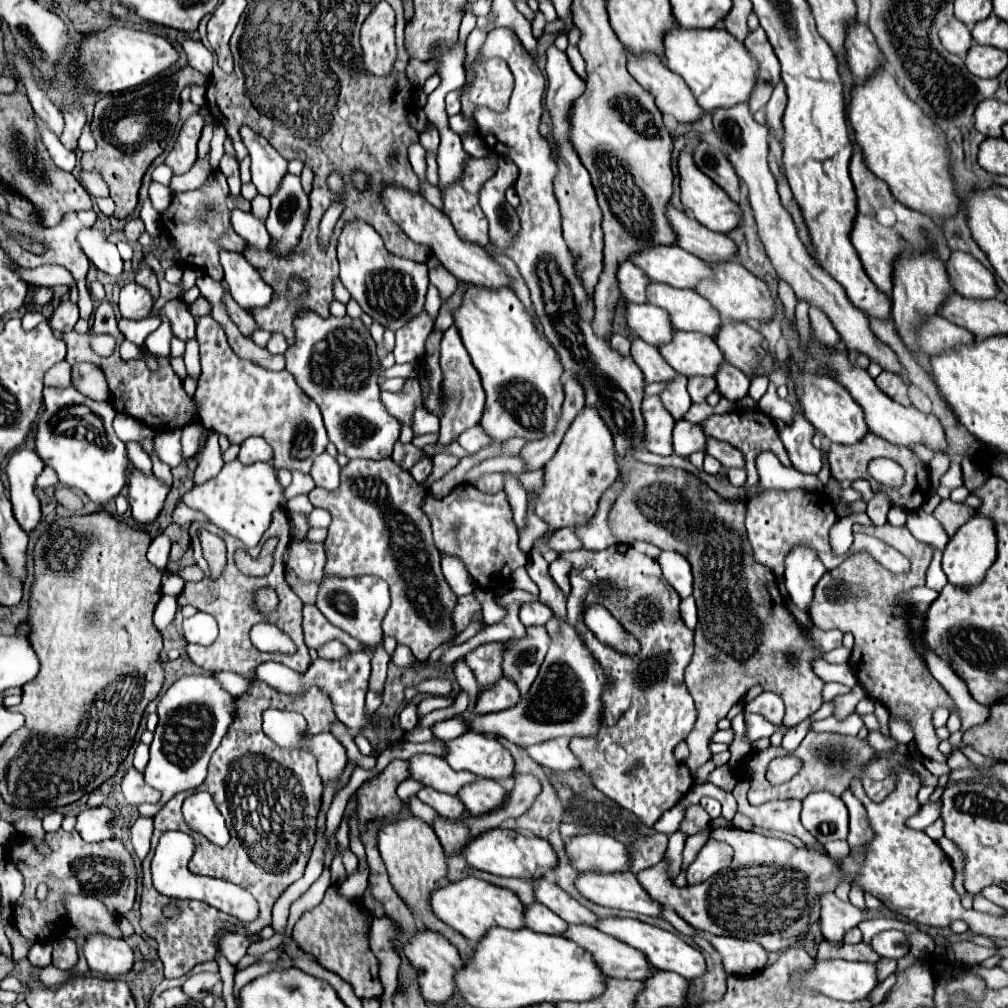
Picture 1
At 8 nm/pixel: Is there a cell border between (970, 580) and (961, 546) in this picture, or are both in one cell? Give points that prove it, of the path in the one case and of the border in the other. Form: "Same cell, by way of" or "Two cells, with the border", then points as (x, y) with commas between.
Same cell, by way of (968, 563)

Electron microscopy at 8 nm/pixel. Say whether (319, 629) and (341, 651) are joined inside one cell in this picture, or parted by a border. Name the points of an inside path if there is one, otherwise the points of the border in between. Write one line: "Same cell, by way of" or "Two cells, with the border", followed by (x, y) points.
Two cells, with the border (319, 657), (317, 650), (334, 640), (341, 641), (350, 652)

